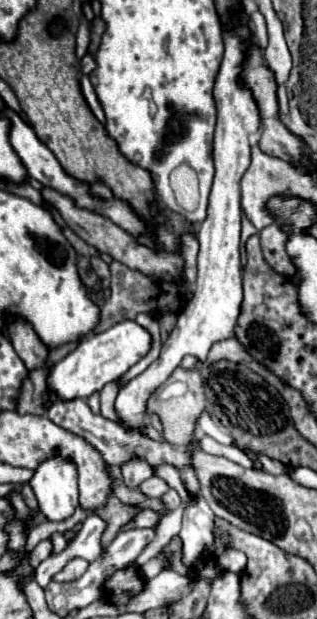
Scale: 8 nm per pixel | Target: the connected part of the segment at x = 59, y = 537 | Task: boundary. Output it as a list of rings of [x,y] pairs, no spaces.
[[[55,532],[51,536],[51,544],[53,544],[53,554],[61,554],[69,546],[69,540],[67,540],[65,532]]]

